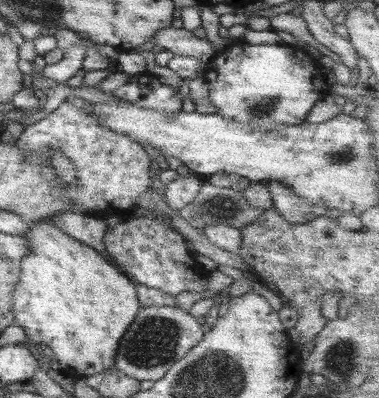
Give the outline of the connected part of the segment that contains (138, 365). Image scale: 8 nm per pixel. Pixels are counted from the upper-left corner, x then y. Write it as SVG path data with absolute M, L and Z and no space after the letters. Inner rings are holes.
M141 304L135 322L119 341L114 371L138 381L155 382L163 378L176 360L183 358L192 348L195 348L204 334L197 318L176 306L142 306Z

